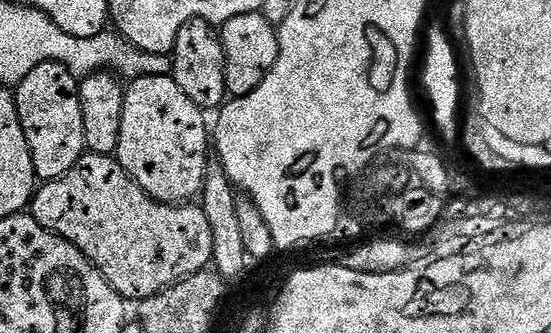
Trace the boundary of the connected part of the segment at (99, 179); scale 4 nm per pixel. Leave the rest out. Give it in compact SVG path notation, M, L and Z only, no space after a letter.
M86 151L79 159L79 163L75 163L75 167L71 167L71 171L67 171L67 175L63 175L54 181L44 182L34 192L31 202L31 216L44 229L49 229L52 233L58 233L60 237L71 242L91 264L96 265L97 270L108 279L110 287L129 303L133 303L133 301L134 303L140 303L157 293L162 293L164 289L171 287L176 281L180 281L181 278L189 277L192 273L198 273L200 269L210 268L213 261L211 226L207 221L207 215L204 214L203 209L193 203L166 203L164 201L156 201L153 197L148 197L139 188L136 181L129 176L129 172L118 163L116 156L107 153L90 153Z

